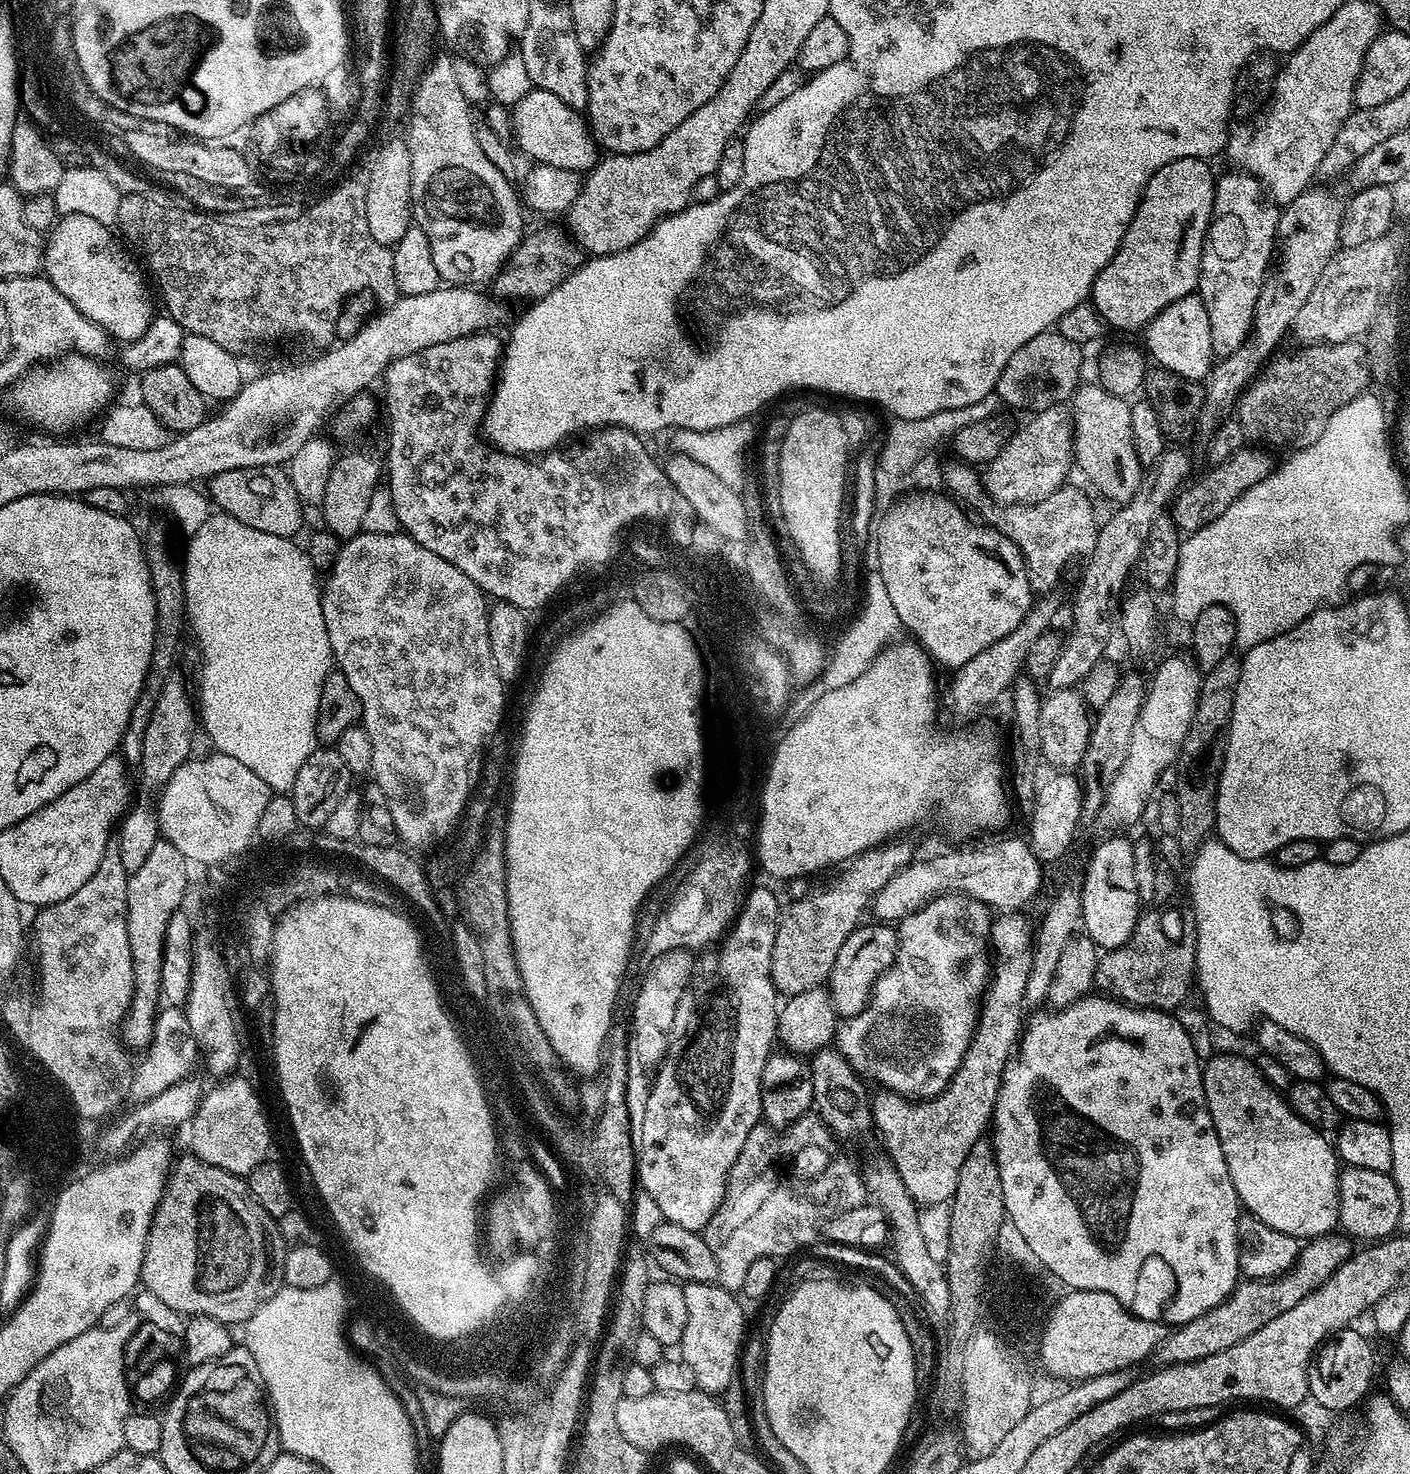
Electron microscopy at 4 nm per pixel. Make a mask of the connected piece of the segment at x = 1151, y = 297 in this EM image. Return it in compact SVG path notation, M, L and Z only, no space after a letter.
M1183 156L1162 166L1162 170L1155 172L1145 186L1134 218L1129 222L1114 258L1110 258L1092 284L1090 303L1109 329L1139 333L1159 312L1166 310L1170 302L1178 302L1178 298L1191 296L1199 289L1202 250L1208 225L1212 223L1217 181L1217 177L1212 176L1210 165L1208 160Z

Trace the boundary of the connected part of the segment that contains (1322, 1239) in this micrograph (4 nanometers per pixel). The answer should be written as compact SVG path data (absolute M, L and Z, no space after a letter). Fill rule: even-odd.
M1329 1234L1320 1236L1317 1240L1307 1241L1301 1247L1296 1265L1290 1272L1284 1272L1277 1276L1275 1280L1249 1280L1241 1279L1236 1288L1227 1300L1194 1318L1190 1322L1179 1325L1171 1331L1163 1342L1156 1347L1154 1360L1157 1365L1165 1364L1185 1364L1206 1358L1210 1354L1218 1354L1222 1350L1230 1350L1230 1346L1238 1346L1254 1330L1262 1330L1266 1322L1274 1322L1278 1314L1286 1314L1286 1310L1291 1310L1293 1306L1298 1306L1306 1294L1318 1290L1322 1282L1326 1282L1352 1257L1354 1244L1347 1235ZM1174 1332L1174 1333L1172 1333Z

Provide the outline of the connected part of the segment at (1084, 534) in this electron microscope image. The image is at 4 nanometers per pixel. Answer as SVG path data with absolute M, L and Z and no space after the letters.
M1065 486L1054 490L1054 494L1042 502L1008 506L1001 512L1004 513L1000 516L998 527L1018 546L1026 562L1033 593L1055 593L1064 571L1075 560L1083 561L1091 556L1096 545L1098 519L1092 509L1091 498L1080 488Z

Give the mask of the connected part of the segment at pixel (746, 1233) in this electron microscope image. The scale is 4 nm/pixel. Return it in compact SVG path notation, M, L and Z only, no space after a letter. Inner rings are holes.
M809 1114L796 1120L790 1127L777 1130L761 1122L750 1130L742 1154L734 1162L728 1175L728 1189L720 1209L712 1215L703 1230L706 1246L718 1262L718 1283L727 1292L739 1293L746 1282L746 1270L758 1258L781 1258L799 1248L817 1243L818 1229L840 1212L848 1212L866 1203L865 1182L861 1169L840 1149L841 1141L825 1126L819 1116Z

